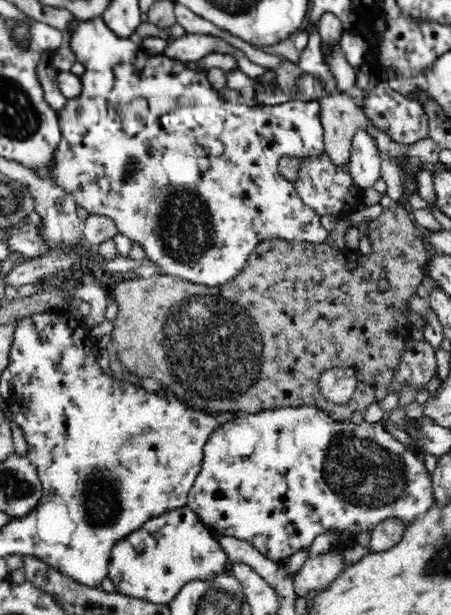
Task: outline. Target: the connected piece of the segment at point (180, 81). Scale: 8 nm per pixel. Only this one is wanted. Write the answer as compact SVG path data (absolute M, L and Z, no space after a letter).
M101 18L92 19L90 21L84 21L82 25L80 25L80 29L76 31L75 34L71 35L69 39L69 46L74 50L76 54L77 60L84 65L84 73L79 76L79 84L80 91L78 95L75 97L67 98L67 101L64 105L62 105L62 109L58 109L58 121L61 131L60 141L58 145L51 150L50 153L50 161L46 161L46 165L30 165L27 166L28 170L32 170L34 174L38 174L38 177L42 178L42 180L46 180L50 182L50 184L54 184L54 187L60 188L62 192L66 192L66 195L70 196L71 199L74 199L74 203L79 207L84 207L86 211L90 214L94 214L97 216L106 217L106 219L110 220L110 223L115 226L117 233L127 237L132 241L132 245L138 245L142 251L144 251L144 257L146 261L151 263L152 266L156 267L157 273L162 275L169 275L174 277L182 278L183 280L198 283L202 285L206 285L208 287L217 286L220 284L225 284L227 281L233 280L238 273L241 272L241 269L244 269L246 262L249 261L252 253L256 251L257 247L264 243L266 240L274 240L279 241L279 243L288 243L288 244L321 244L326 242L326 237L328 237L327 231L320 224L320 215L318 212L315 212L314 209L308 207L299 196L297 189L295 188L295 184L293 182L286 181L286 178L282 177L282 174L277 169L277 163L280 161L282 156L292 156L296 158L300 158L301 160L316 160L317 157L326 155L325 153L325 141L324 134L325 129L322 123L322 106L319 102L319 99L316 100L289 100L286 103L281 103L280 105L273 106L248 106L247 104L234 105L234 109L228 109L228 103L222 103L220 95L211 87L210 80L207 78L206 74L202 72L198 72L196 70L188 68L183 61L173 60L169 57L164 56L164 54L149 54L144 51L144 48L140 46L140 44L136 41L136 39L120 39L116 37L116 35L112 34L108 30L108 27L101 21Z

